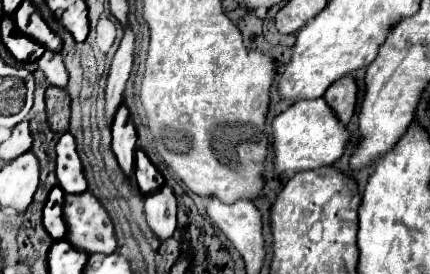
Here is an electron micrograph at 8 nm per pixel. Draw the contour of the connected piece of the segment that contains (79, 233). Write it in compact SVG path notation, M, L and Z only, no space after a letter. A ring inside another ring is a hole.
M90 192L64 196L64 222L64 238L76 250L86 254L112 254L116 250L112 222L102 204Z

